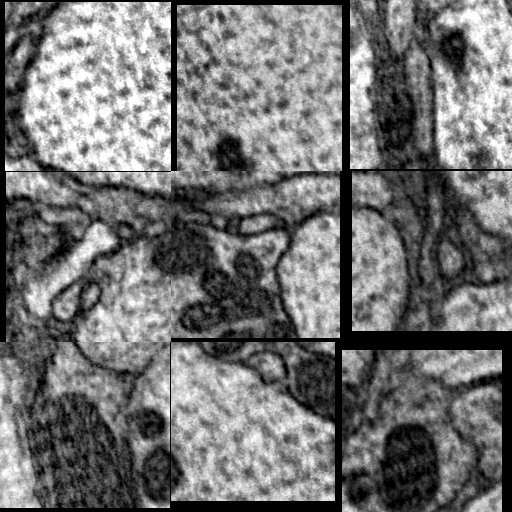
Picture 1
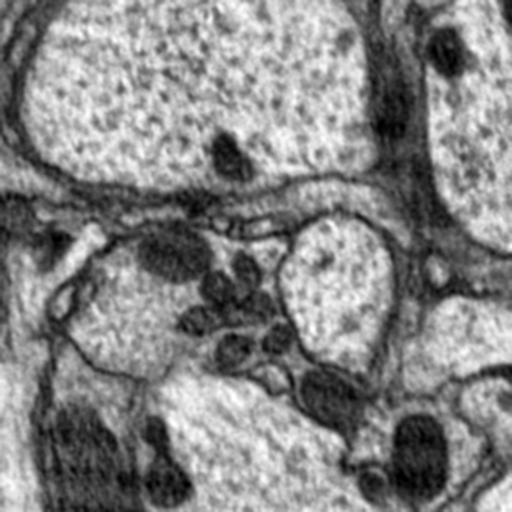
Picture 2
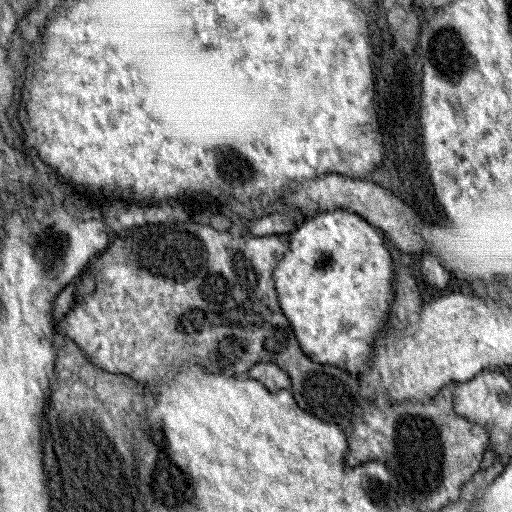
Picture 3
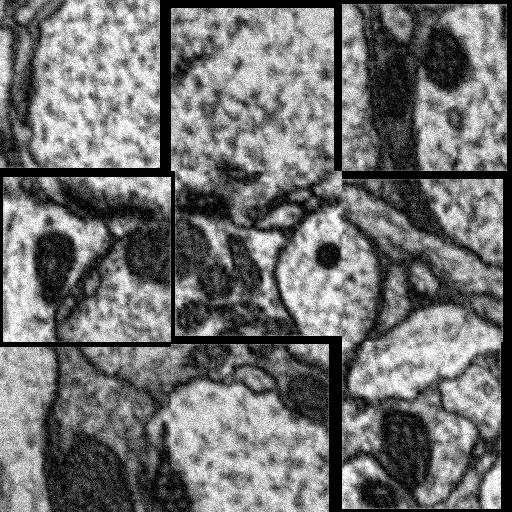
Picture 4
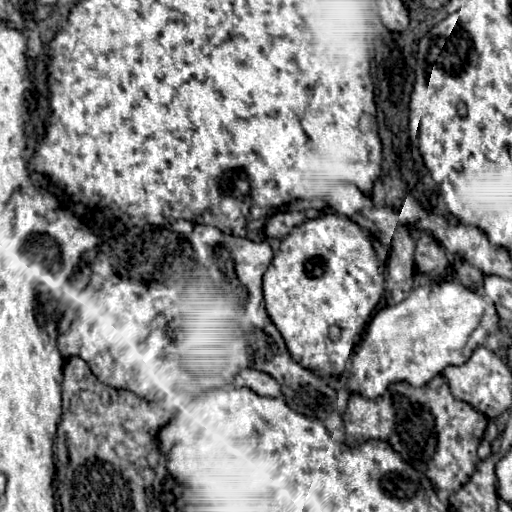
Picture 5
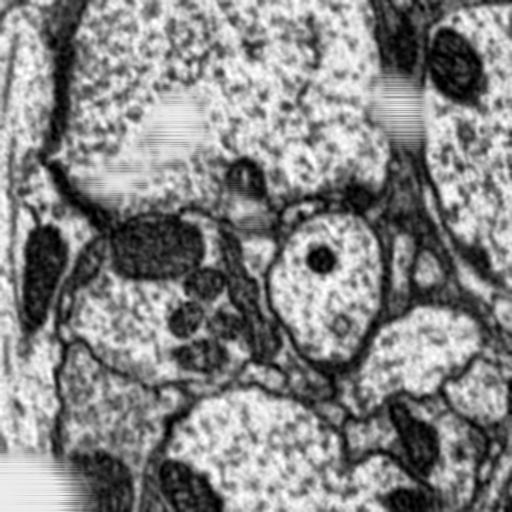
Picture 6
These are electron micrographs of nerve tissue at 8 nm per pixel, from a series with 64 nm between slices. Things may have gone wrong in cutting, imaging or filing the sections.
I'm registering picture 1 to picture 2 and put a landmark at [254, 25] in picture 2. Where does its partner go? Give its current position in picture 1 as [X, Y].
[259, 29]

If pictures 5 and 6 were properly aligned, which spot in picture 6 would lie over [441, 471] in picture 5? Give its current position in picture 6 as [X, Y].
[443, 487]

